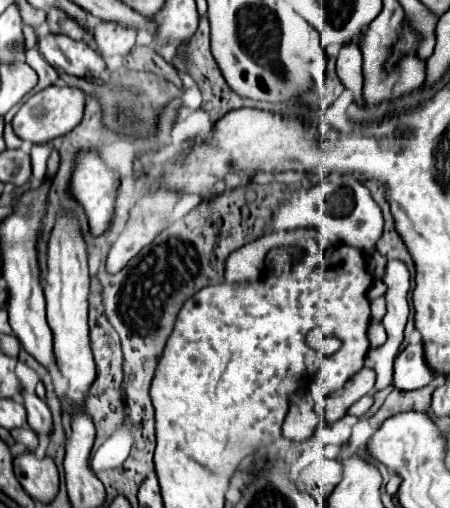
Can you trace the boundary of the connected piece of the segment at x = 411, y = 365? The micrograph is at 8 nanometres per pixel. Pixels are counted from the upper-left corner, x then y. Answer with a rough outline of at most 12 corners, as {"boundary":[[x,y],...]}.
{"boundary":[[422,344],[396,356],[392,386],[418,390],[432,380],[422,364]]}

